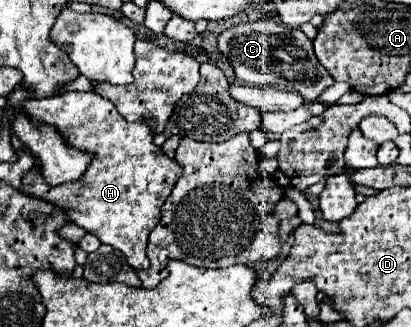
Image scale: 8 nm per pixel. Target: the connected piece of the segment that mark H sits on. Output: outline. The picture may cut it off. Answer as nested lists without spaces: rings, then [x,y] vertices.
[[[65,91],[47,99],[29,99],[23,103],[23,111],[27,111],[33,121],[55,125],[69,145],[95,155],[83,179],[77,183],[49,187],[41,179],[41,173],[31,169],[23,175],[23,191],[67,211],[71,221],[97,235],[101,243],[123,251],[135,271],[149,269],[145,253],[149,233],[159,223],[159,207],[169,197],[173,183],[177,183],[183,171],[181,163],[167,157],[163,149],[155,145],[155,131],[151,123],[125,121],[115,105],[95,91]]]

